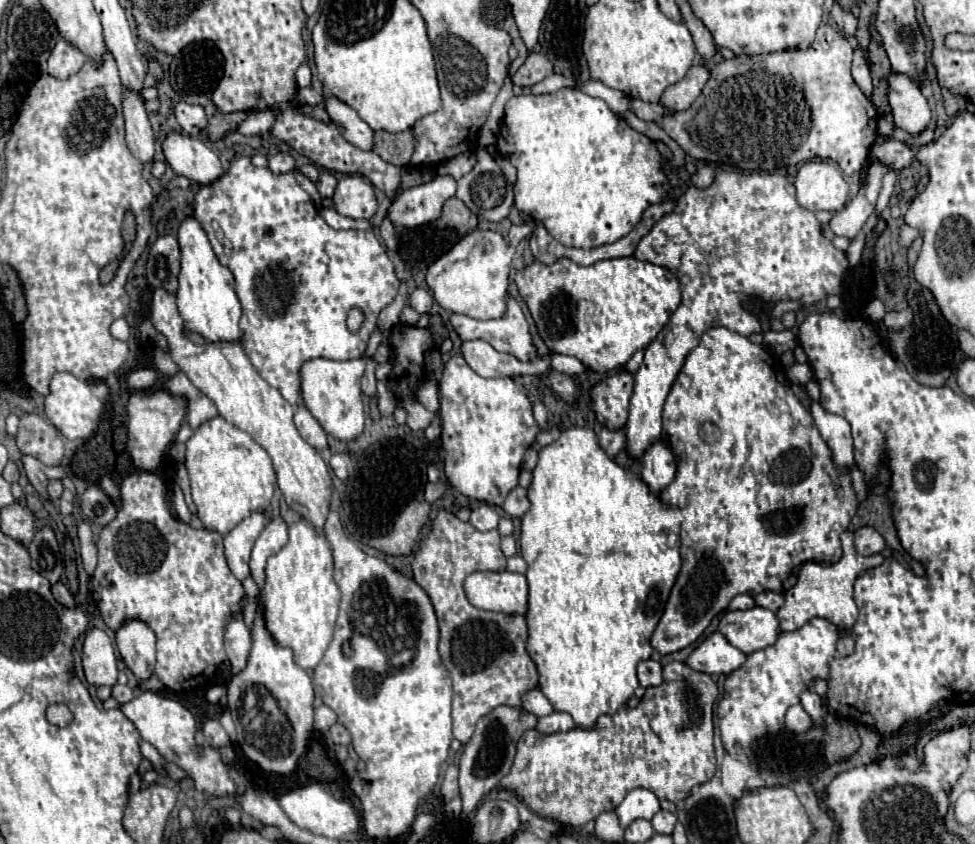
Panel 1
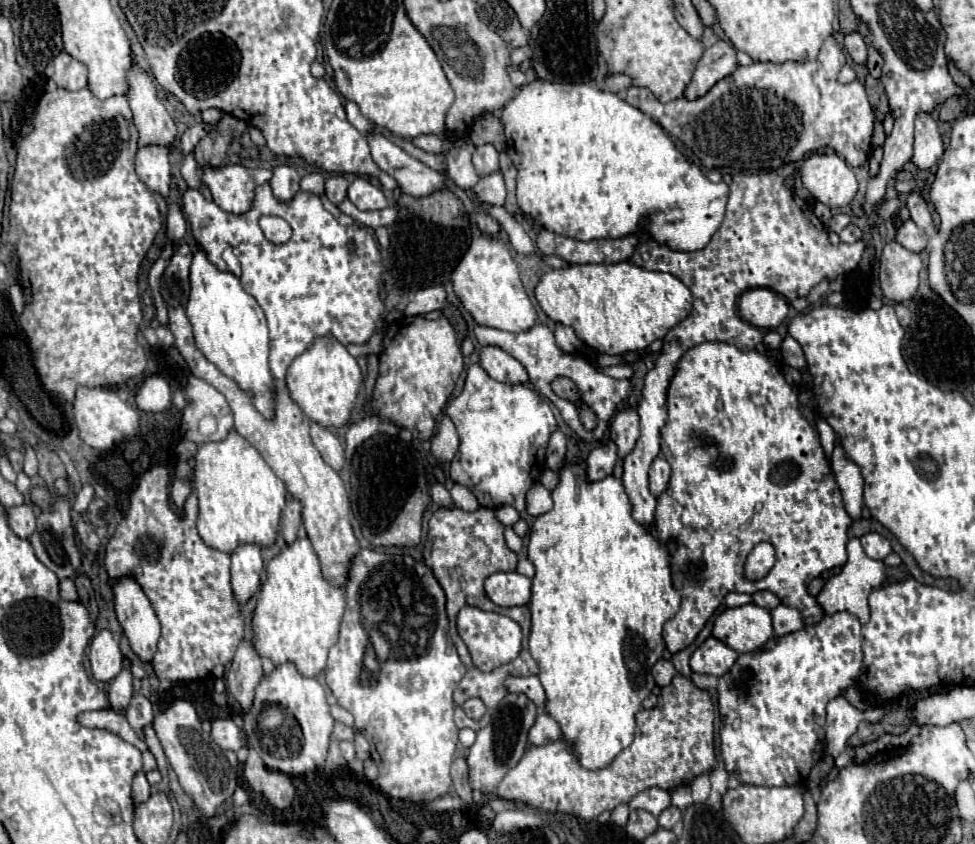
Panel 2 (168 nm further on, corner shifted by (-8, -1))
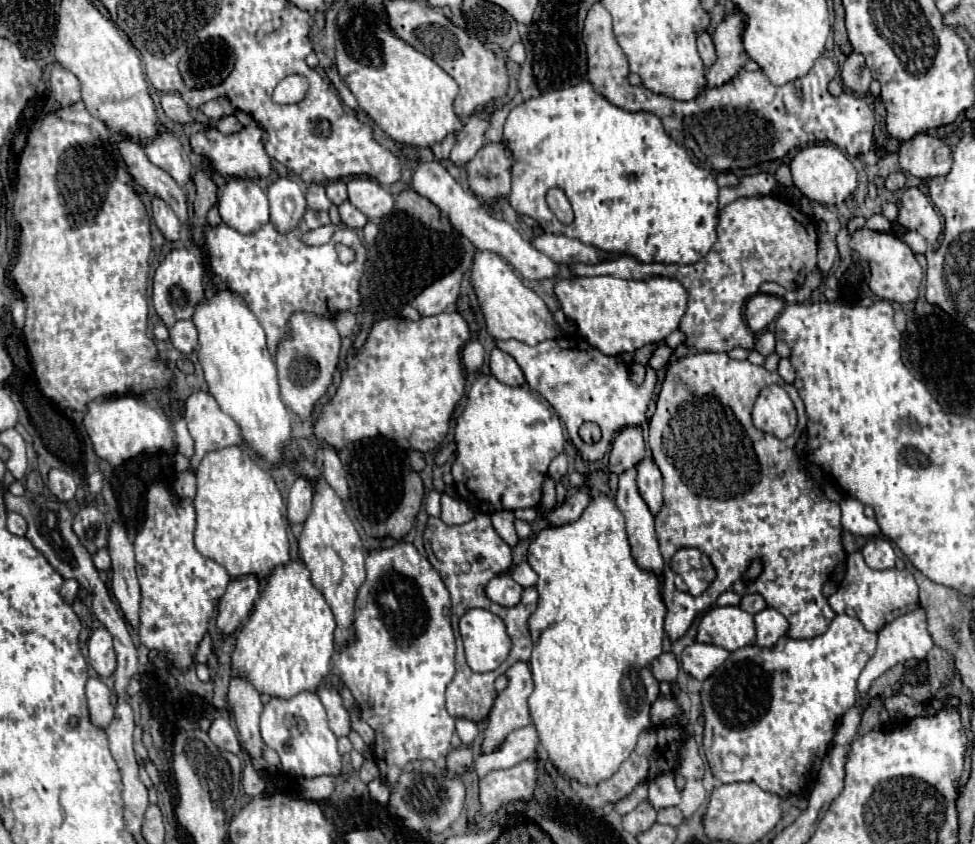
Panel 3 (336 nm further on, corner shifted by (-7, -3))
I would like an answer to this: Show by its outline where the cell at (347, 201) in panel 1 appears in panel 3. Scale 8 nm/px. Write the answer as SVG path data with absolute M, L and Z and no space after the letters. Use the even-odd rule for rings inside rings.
M355 177L347 183L347 189L349 189L349 201L367 219L379 219L393 209L391 195L375 179Z

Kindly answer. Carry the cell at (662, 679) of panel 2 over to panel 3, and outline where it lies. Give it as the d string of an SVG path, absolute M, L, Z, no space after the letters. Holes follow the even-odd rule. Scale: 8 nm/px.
M661 653L653 661L653 677L657 681L669 681L669 683L673 683L677 679L677 671L679 671L679 663L677 663L677 659L675 659L673 653Z

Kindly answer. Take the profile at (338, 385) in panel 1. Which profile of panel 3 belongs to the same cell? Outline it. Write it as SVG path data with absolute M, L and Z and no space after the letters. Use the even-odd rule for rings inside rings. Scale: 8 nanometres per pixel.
M293 313L285 337L281 339L275 355L279 371L279 387L283 403L299 417L309 417L317 399L321 399L331 385L339 361L341 337L335 329L335 321L329 317L319 317L315 313Z

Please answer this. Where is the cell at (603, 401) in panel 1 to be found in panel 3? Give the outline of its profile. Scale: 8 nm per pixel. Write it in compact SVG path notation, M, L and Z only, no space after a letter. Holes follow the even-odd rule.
M625 427L617 433L611 445L609 463L605 467L607 473L621 475L623 471L637 467L645 459L645 443L639 427Z

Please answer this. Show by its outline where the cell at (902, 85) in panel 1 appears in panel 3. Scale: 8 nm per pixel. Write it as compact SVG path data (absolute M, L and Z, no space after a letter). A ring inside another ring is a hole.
M919 133L901 145L899 163L905 173L919 179L933 179L951 171L953 153L943 139Z

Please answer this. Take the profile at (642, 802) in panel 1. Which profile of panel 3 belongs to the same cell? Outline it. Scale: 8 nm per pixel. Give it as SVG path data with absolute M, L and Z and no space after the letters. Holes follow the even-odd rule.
M661 773L655 779L649 781L649 797L651 805L655 809L665 809L679 805L681 801L681 791L675 785L675 775L673 773Z

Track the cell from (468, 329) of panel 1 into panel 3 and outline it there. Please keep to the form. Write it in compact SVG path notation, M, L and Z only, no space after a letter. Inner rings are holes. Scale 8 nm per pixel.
M579 337L543 341L535 347L509 339L509 341L497 341L497 347L501 351L507 351L517 361L517 365L523 369L527 377L531 391L537 391L541 397L545 397L551 403L559 419L565 423L571 443L575 445L575 449L585 461L603 459L617 431L625 427L637 427L645 421L645 411L649 407L657 383L657 371L649 367L645 383L641 387L635 387L629 381L629 373L627 373L627 359L629 359L627 353L607 357ZM585 421L593 421L601 427L603 437L599 443L587 445L579 437L577 431Z

